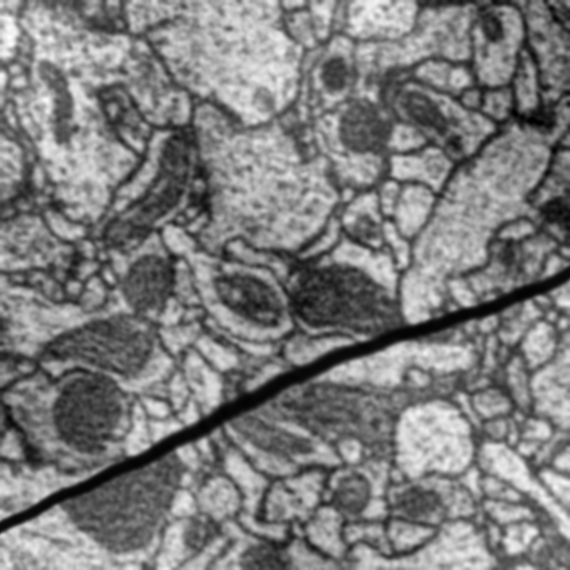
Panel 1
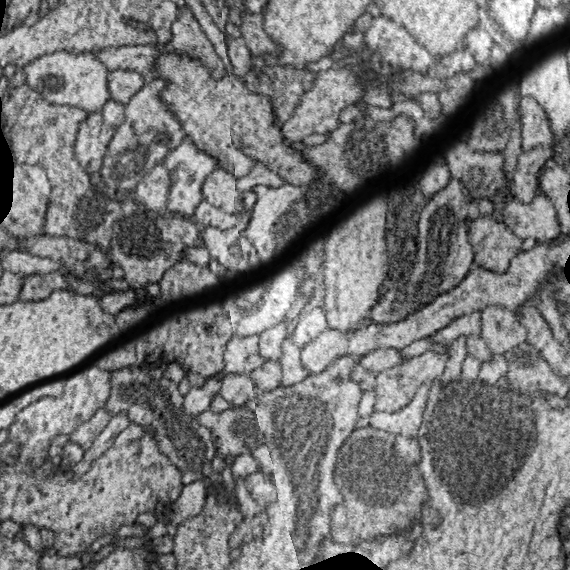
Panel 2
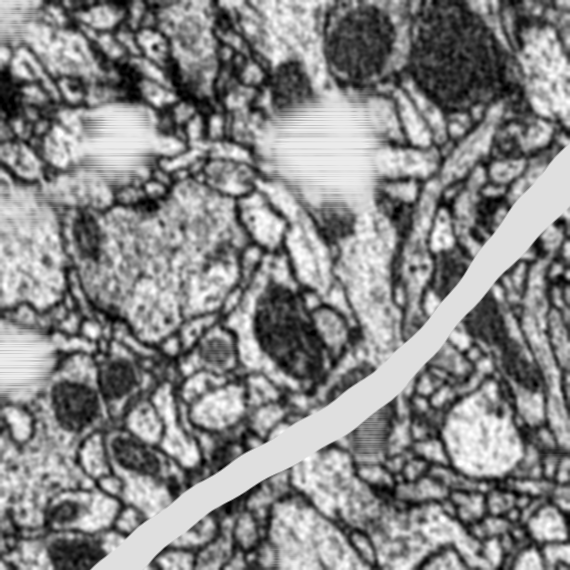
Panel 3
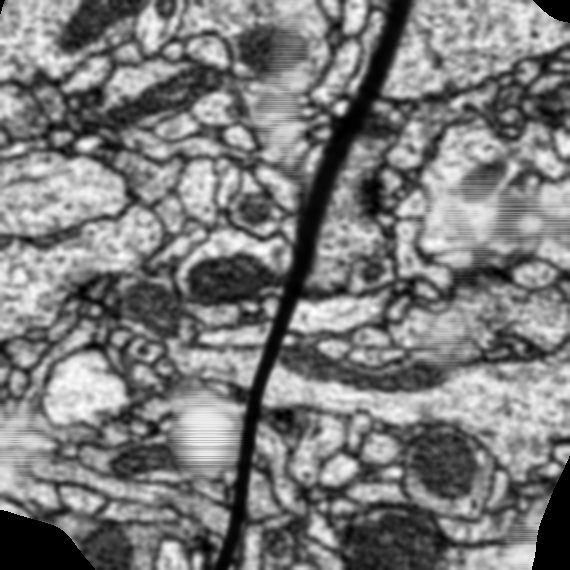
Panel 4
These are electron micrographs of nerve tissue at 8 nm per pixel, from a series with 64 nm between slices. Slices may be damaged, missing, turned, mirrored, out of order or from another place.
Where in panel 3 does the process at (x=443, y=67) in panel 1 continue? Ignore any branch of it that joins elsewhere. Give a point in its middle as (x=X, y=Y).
(x=93, y=455)

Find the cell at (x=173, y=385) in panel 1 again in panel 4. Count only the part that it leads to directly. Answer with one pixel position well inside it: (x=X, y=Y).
(x=360, y=424)

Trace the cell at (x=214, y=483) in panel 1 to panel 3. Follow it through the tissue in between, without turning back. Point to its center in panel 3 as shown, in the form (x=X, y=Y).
(x=501, y=172)

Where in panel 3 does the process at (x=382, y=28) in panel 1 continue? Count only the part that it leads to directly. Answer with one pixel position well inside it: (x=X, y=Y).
(x=21, y=424)

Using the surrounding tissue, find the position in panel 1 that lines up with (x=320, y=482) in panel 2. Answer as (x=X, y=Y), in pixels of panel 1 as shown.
(x=65, y=361)

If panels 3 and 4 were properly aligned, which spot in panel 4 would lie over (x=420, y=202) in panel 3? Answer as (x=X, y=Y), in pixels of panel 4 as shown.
(x=273, y=442)

